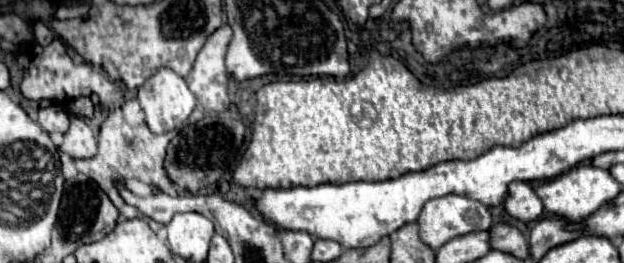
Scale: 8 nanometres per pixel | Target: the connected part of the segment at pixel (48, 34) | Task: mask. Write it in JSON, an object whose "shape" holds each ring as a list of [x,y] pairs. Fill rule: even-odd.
{"shape":[[[36,21],[34,23],[34,37],[36,37],[36,43],[44,47],[44,45],[48,45],[54,39],[54,31],[46,23]]]}

